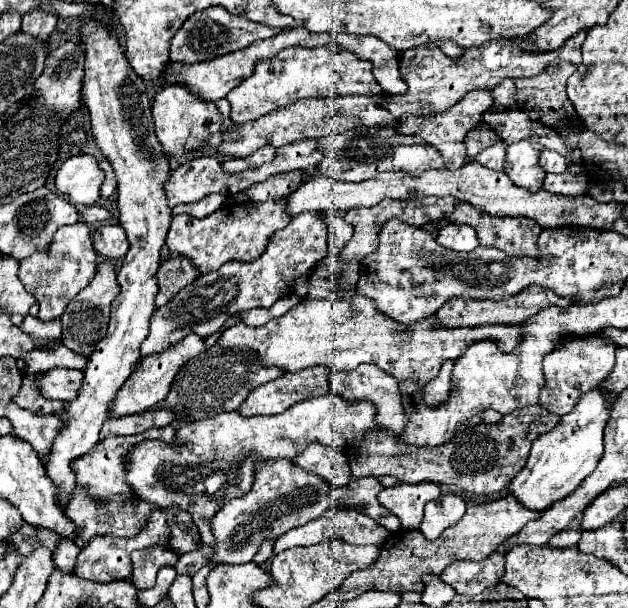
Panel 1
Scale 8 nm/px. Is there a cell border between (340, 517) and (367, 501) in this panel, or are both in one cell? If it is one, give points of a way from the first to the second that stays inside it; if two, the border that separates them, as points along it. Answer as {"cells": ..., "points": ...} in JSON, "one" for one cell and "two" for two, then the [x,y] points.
{"cells":"two","points":[[342,506],[349,509],[359,508],[366,516],[369,516],[380,526],[389,530],[390,534]]}

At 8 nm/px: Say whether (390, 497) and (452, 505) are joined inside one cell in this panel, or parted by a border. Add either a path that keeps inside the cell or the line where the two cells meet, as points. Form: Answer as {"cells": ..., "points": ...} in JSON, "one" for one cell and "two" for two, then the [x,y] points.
{"cells":"two","points":[[419,530],[420,526],[422,525],[423,513],[426,504],[430,503],[432,500],[437,500],[441,496],[441,494]]}

